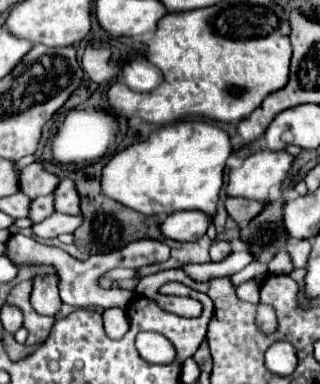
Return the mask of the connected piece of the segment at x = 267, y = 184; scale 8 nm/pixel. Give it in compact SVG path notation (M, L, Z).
M262 149L246 157L240 169L230 171L230 183L226 185L226 195L266 201L270 189L286 181L292 163L294 155L286 151Z

